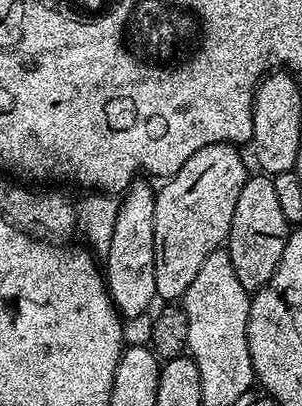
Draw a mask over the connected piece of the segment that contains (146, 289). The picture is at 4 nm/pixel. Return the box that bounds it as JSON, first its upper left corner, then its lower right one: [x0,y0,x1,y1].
[103,178,158,321]

